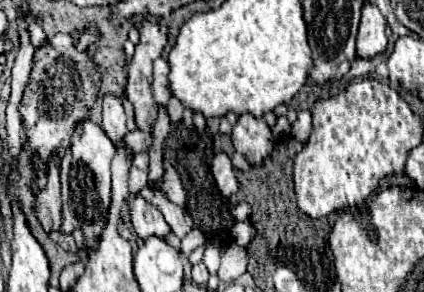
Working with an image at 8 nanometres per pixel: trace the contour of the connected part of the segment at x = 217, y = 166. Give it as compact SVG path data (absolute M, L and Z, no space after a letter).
M220 152L220 154L214 156L212 176L214 176L216 186L218 186L218 190L220 190L220 194L224 198L228 198L230 194L238 192L238 182L236 182L236 176L234 176L234 166L232 166L228 154Z

